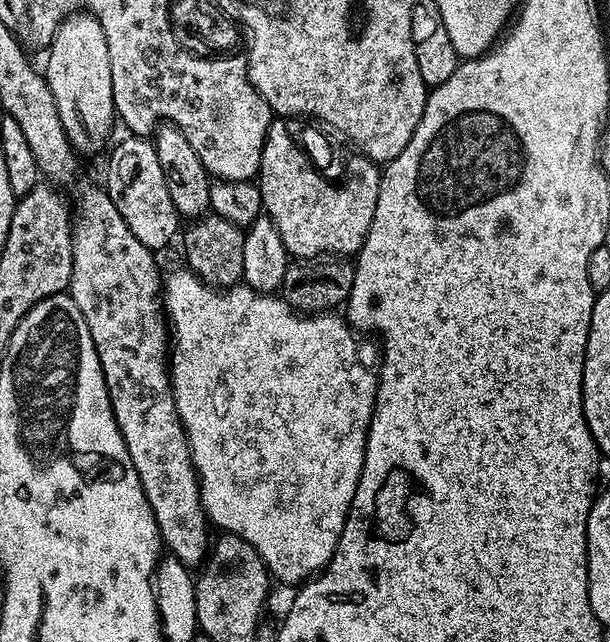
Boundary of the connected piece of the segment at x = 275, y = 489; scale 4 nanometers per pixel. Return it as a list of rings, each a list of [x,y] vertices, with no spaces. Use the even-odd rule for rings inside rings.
[[[181,266],[176,268],[172,273],[165,275],[162,280],[162,308],[166,313],[166,324],[170,329],[170,375],[172,377],[172,393],[174,394],[174,402],[176,409],[180,415],[180,420],[184,423],[184,433],[188,435],[188,445],[192,451],[192,465],[196,468],[196,475],[200,478],[200,500],[204,503],[204,512],[207,514],[209,521],[213,525],[224,524],[222,526],[224,532],[233,532],[236,536],[242,537],[246,542],[250,542],[250,546],[254,546],[254,550],[258,550],[258,554],[263,558],[264,564],[267,566],[269,573],[273,577],[276,576],[284,584],[292,584],[291,586],[300,586],[309,578],[324,571],[324,567],[330,562],[330,558],[334,554],[334,550],[338,546],[338,538],[344,529],[344,523],[348,517],[348,511],[352,505],[354,498],[354,490],[358,490],[358,478],[362,474],[362,462],[364,461],[364,451],[366,450],[366,442],[368,441],[368,427],[372,421],[372,409],[376,406],[376,381],[377,377],[368,373],[366,365],[360,361],[360,352],[356,349],[356,340],[353,329],[350,327],[347,319],[340,314],[301,314],[296,309],[291,308],[288,303],[279,295],[270,292],[256,292],[255,289],[248,287],[247,284],[241,282],[232,288],[213,288],[210,284],[205,284],[187,267]]]

